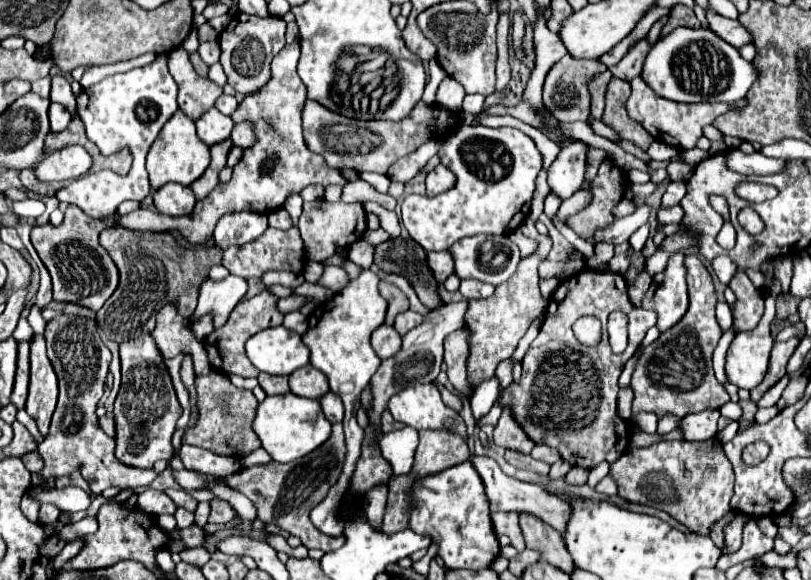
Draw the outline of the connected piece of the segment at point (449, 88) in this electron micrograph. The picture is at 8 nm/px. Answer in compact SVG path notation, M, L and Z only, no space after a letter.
M444 78L438 86L438 92L436 92L436 104L438 106L444 106L446 110L450 112L462 112L462 100L464 100L466 92L464 88L452 80L452 78Z

